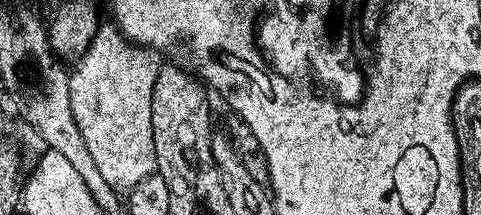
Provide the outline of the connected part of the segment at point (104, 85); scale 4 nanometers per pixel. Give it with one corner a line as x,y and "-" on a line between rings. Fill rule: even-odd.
104,22
68,78
70,110
82,132
82,142
86,142
102,178
117,190
134,188
156,172
150,102
158,64
151,55
147,47
127,40
115,23

